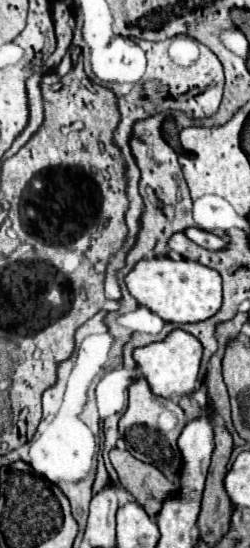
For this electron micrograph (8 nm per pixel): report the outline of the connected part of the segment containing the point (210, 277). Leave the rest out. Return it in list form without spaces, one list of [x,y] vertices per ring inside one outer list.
[[[140,260],[136,268],[126,276],[126,286],[142,306],[158,314],[162,320],[174,324],[202,322],[212,318],[222,308],[222,280],[218,272],[202,264],[194,264],[192,260]]]

